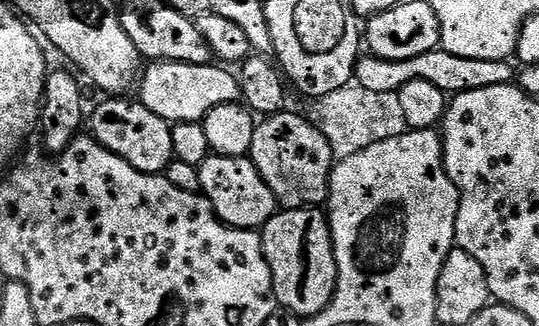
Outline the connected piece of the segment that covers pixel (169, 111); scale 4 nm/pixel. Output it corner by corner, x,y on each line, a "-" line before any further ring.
152,62
149,67
149,70
147,67
143,71
142,81
138,86
139,101
143,102
146,108
150,108
150,112
165,118
169,124
203,123
204,117
214,108
218,108
218,104
241,101
240,79
223,65
195,66
177,62

